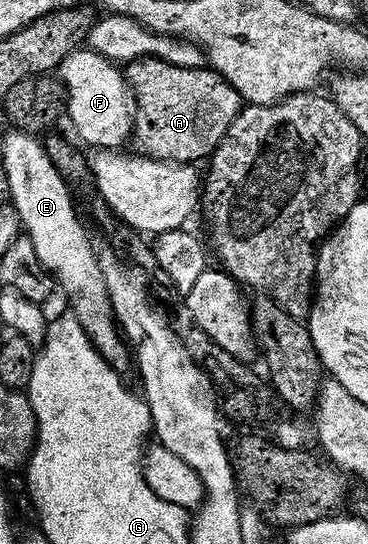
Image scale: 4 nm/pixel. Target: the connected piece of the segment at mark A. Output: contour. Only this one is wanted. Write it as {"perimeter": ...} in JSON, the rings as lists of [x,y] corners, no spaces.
{"perimeter":[[[137,58],[135,62],[127,63],[126,81],[134,99],[131,141],[136,142],[141,155],[160,158],[164,162],[196,164],[199,158],[207,159],[242,109],[242,99],[236,89],[216,70],[203,65],[175,66],[173,62],[164,62],[161,58]]]}

